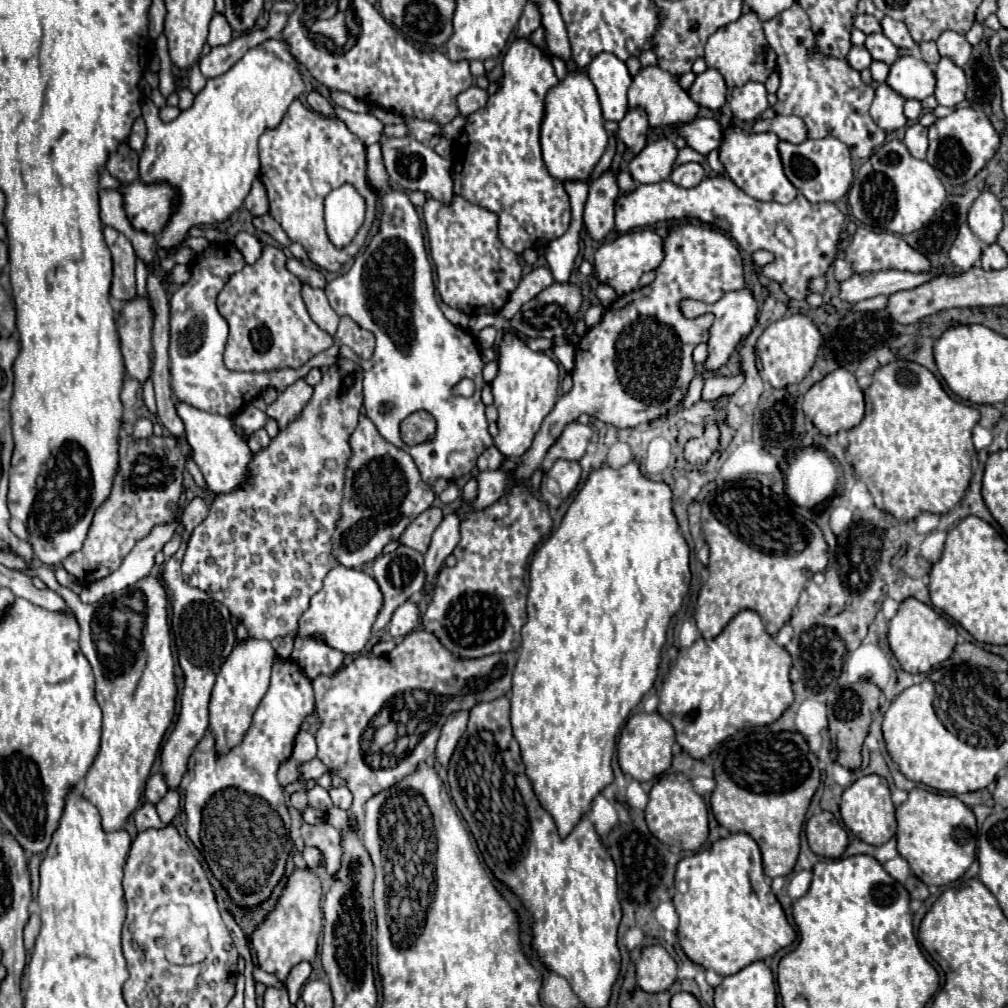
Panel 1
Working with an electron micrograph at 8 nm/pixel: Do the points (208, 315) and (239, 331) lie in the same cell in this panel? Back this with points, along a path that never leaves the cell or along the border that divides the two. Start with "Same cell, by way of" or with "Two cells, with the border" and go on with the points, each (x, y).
Two cells, with the border (228, 281), (217, 297), (217, 309), (222, 318), (228, 323), (229, 328), (224, 352), (224, 364), (230, 370), (242, 371)

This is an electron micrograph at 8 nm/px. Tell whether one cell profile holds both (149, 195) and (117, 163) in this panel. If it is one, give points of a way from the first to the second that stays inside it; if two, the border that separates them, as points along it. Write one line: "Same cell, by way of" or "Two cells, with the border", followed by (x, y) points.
Two cells, with the border (105, 169), (108, 170), (108, 172), (114, 178), (117, 178), (121, 183), (124, 183), (125, 185), (129, 184), (130, 182), (139, 181)

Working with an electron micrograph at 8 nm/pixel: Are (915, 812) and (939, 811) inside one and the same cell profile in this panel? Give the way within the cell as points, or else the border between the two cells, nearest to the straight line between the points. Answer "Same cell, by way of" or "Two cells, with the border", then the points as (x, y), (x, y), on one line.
Same cell, by way of (926, 809)

